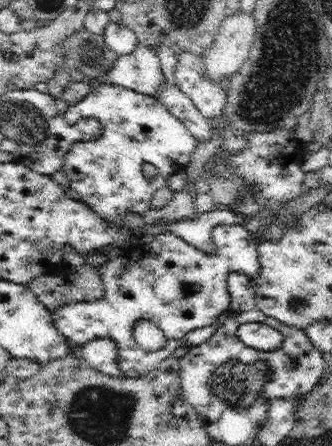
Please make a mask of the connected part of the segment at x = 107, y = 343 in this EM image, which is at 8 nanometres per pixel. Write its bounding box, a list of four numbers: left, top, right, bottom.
[81,337,125,377]

